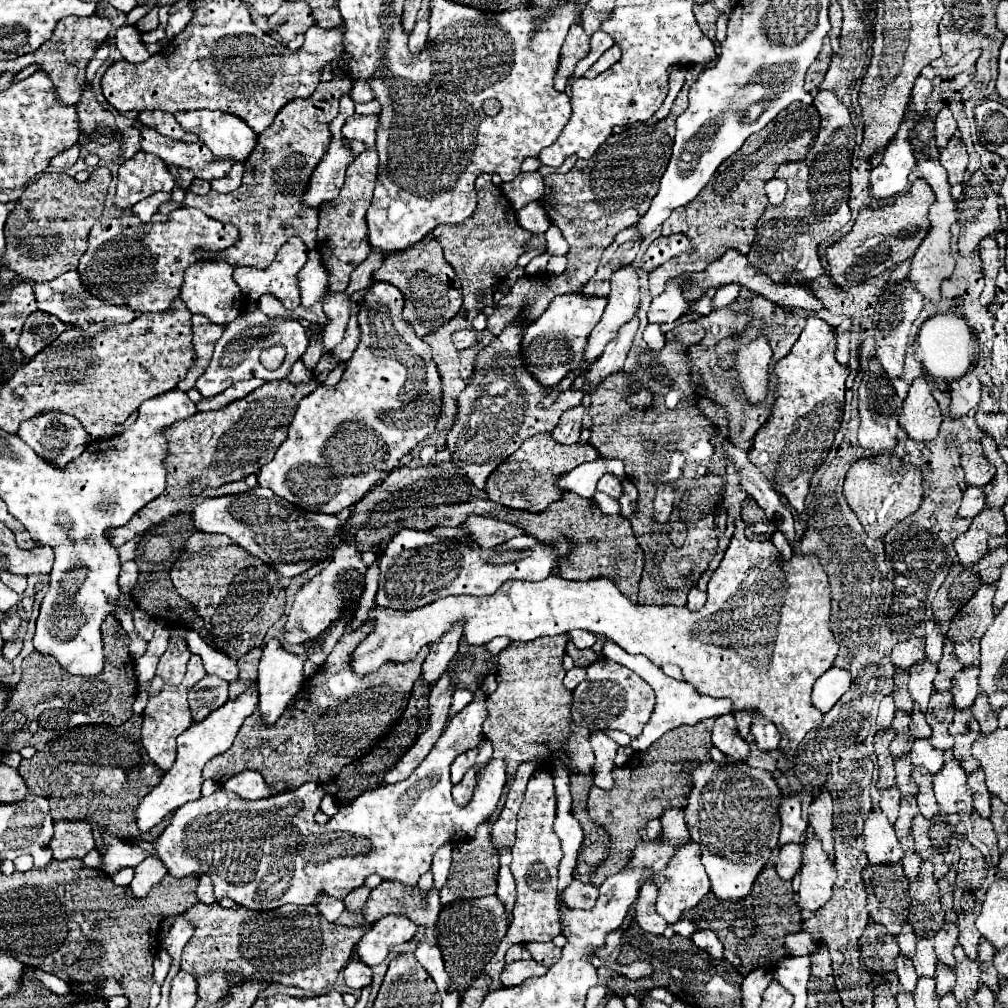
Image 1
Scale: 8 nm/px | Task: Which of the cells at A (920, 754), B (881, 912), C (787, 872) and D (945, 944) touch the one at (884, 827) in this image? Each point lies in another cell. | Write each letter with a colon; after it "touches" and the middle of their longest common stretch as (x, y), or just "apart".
A: apart
B: touches (884, 864)
C: apart
D: apart

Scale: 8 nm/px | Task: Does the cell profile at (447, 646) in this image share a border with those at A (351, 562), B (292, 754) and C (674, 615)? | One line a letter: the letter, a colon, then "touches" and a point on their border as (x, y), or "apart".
A: apart
B: touches (423, 661)
C: touches (449, 631)

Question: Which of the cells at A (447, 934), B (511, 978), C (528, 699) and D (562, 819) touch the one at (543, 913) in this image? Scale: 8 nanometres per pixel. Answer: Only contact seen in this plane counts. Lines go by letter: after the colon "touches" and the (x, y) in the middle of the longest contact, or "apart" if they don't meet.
A: touches (496, 950)
B: touches (500, 974)
C: touches (544, 770)
D: touches (556, 833)

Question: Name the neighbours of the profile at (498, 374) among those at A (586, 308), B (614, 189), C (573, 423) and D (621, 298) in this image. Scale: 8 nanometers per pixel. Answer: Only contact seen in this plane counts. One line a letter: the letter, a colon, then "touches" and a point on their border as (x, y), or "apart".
A: touches (524, 364)
B: touches (511, 323)
C: touches (562, 414)
D: touches (554, 400)

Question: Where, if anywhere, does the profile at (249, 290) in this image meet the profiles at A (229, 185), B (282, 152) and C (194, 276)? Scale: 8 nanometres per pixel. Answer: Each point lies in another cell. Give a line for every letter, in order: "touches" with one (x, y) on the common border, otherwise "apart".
A: apart
B: touches (275, 255)
C: touches (239, 285)

